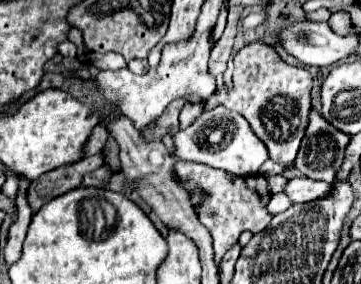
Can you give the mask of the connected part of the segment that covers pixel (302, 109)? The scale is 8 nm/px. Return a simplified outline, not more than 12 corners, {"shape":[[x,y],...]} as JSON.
{"shape":[[263,42],[235,54],[233,86],[203,110],[245,116],[269,158],[293,164],[313,76]]}

